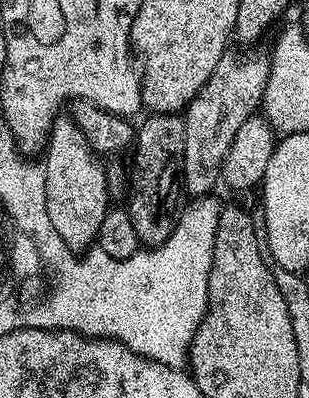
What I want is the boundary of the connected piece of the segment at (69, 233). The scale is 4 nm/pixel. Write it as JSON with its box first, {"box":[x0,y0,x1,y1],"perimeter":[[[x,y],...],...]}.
{"box":[42,114,109,254],"perimeter":[[[67,114],[56,116],[51,133],[47,136],[46,156],[47,160],[42,161],[45,210],[49,210],[53,230],[65,238],[65,246],[69,246],[76,254],[82,253],[98,241],[101,221],[109,210],[107,172],[103,169],[103,160],[91,148],[79,125]]]}

